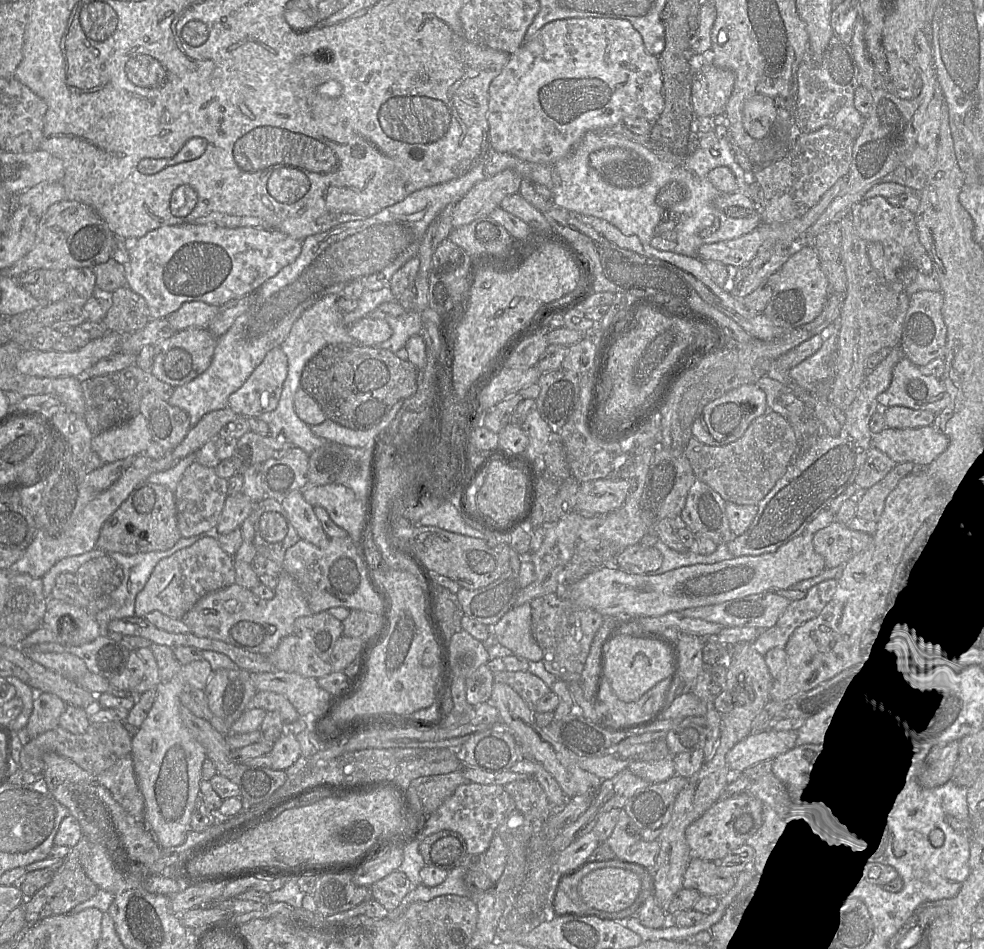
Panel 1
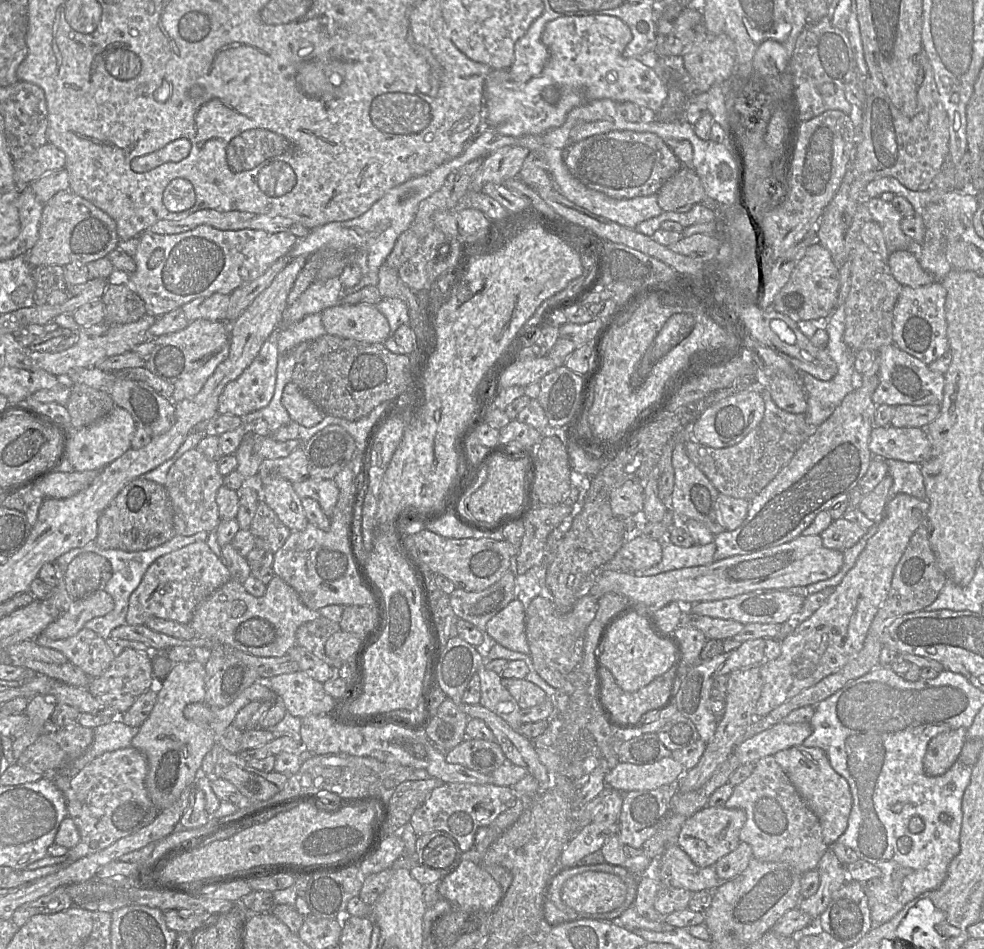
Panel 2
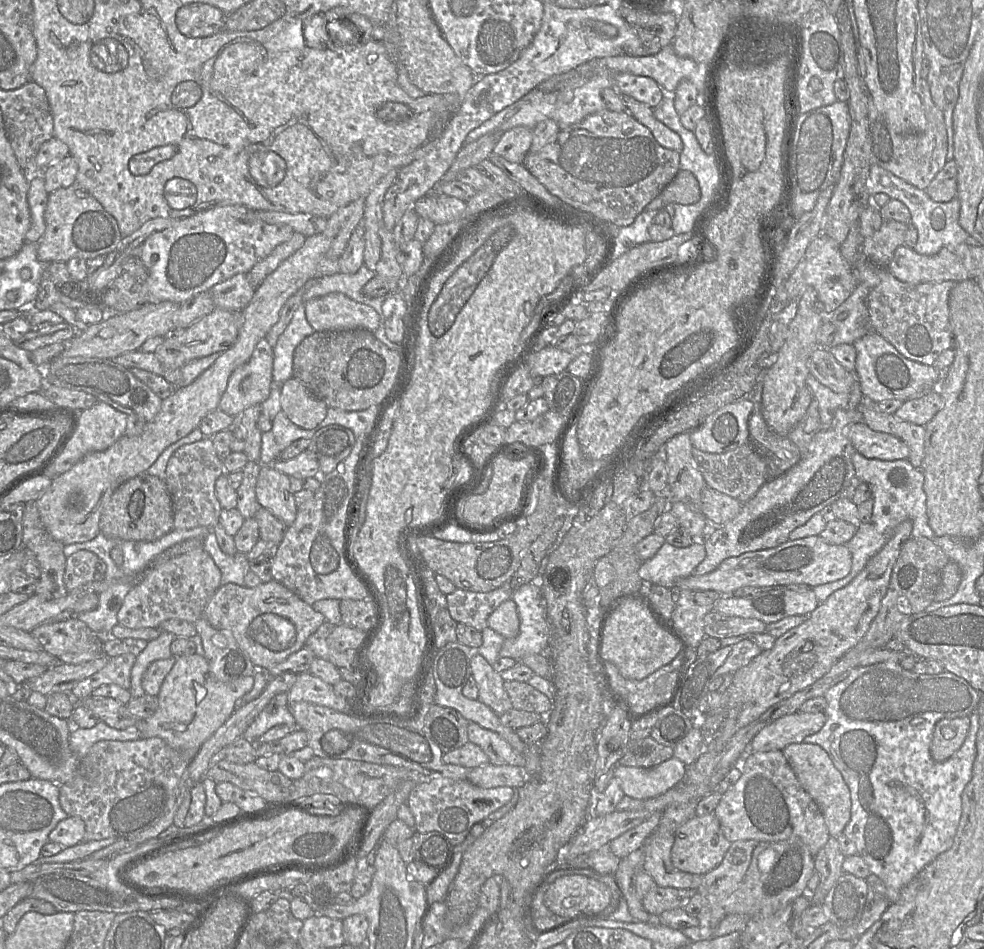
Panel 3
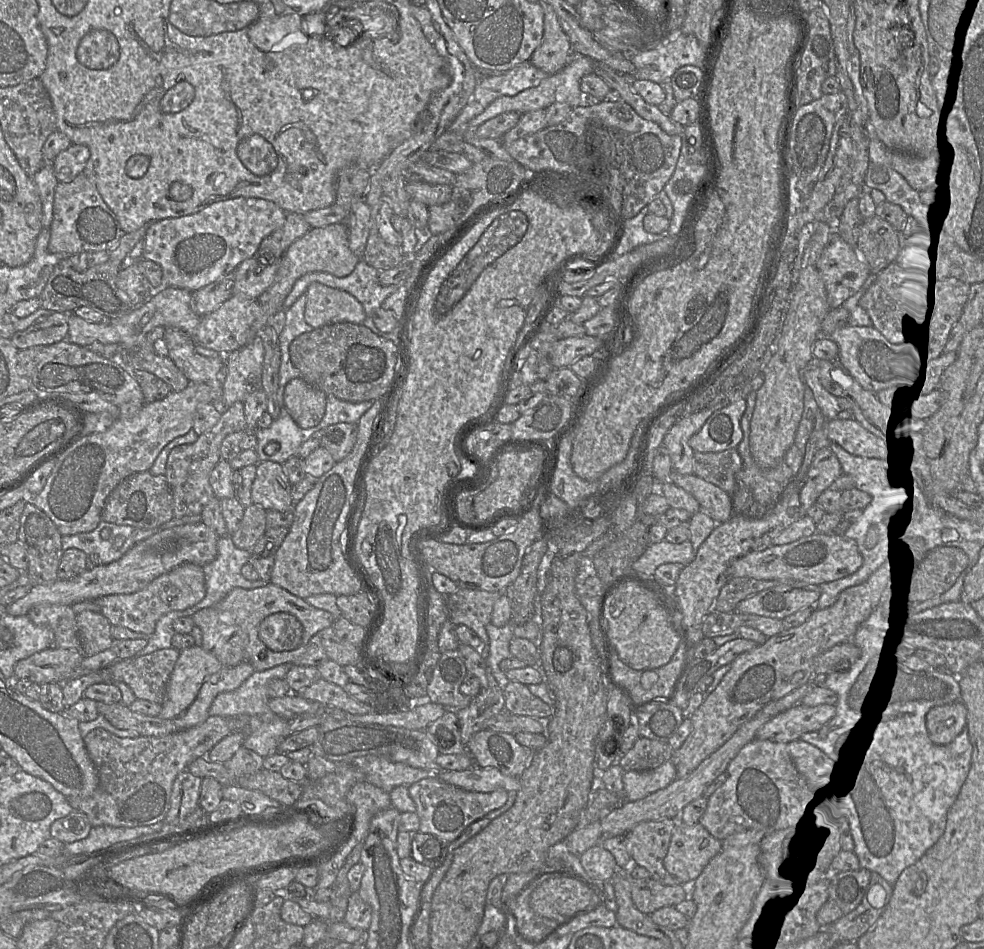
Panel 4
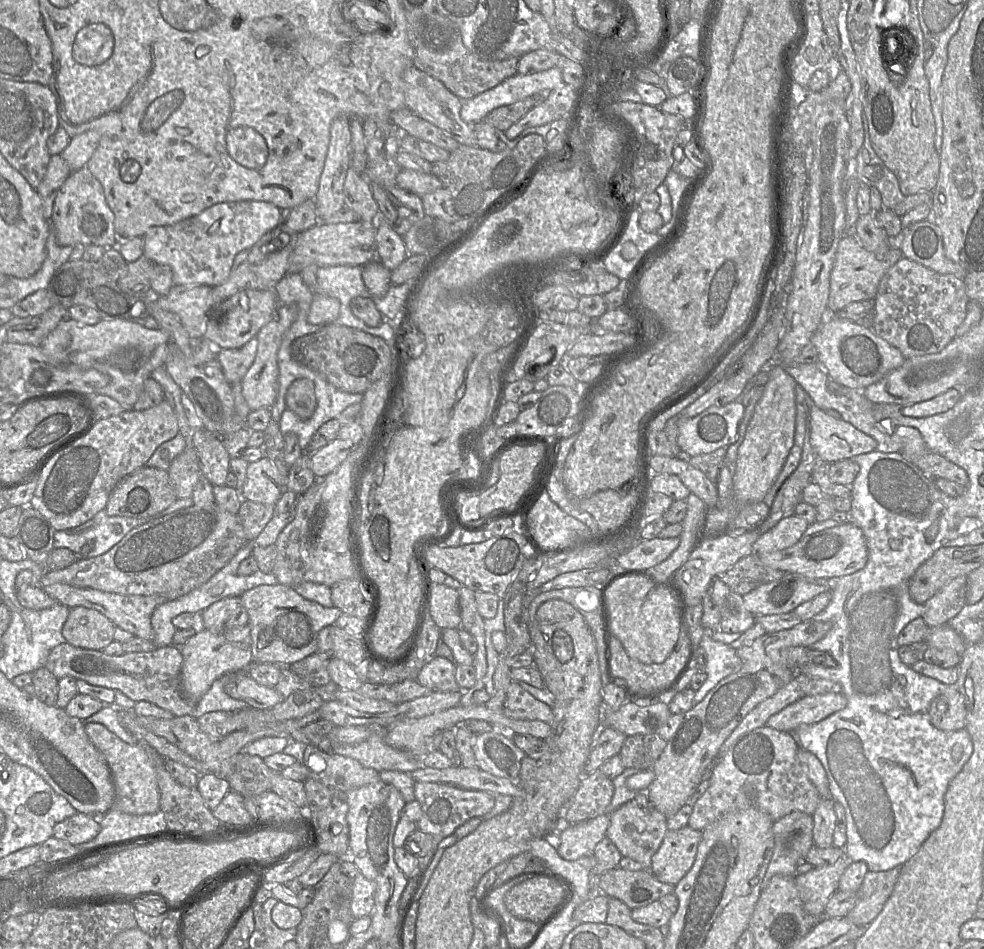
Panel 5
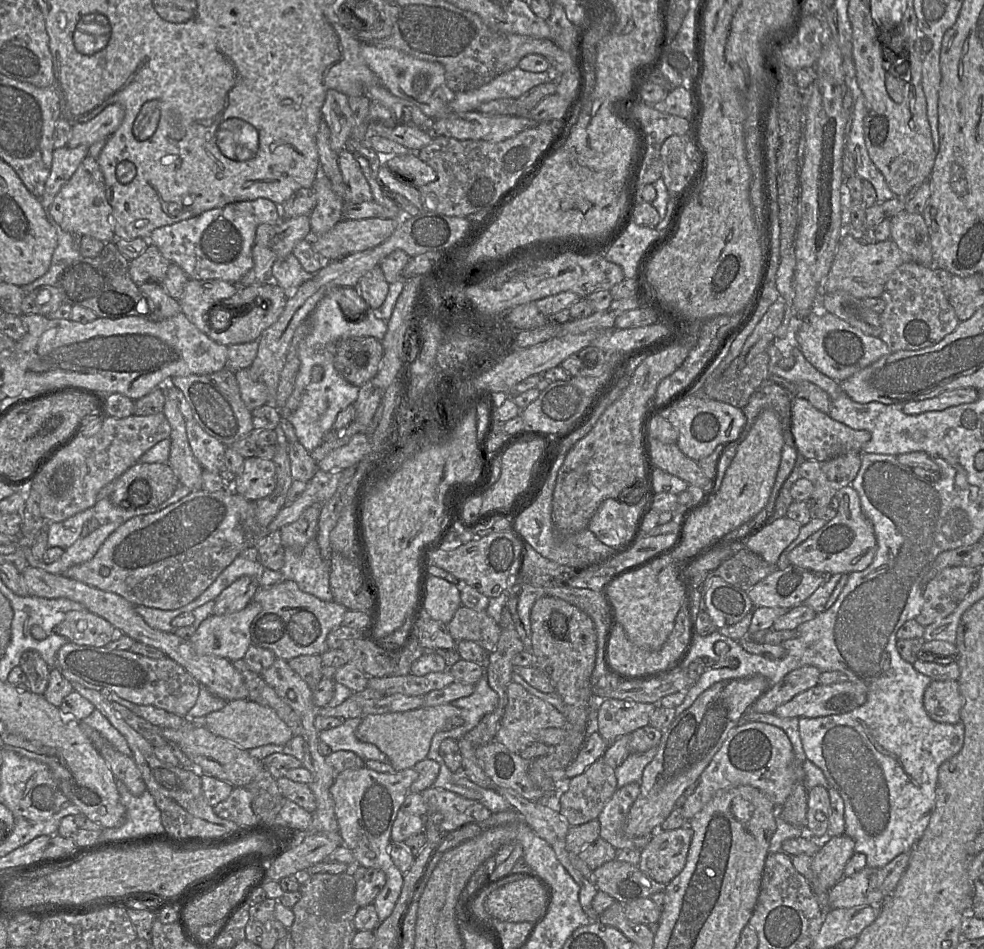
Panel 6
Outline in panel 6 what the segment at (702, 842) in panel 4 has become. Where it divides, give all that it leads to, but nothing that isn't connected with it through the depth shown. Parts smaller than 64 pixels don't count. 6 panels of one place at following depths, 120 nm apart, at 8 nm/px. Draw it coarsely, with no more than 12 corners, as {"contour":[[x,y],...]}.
{"contour":[[658,830],[638,868],[668,884],[686,865],[693,830]]}

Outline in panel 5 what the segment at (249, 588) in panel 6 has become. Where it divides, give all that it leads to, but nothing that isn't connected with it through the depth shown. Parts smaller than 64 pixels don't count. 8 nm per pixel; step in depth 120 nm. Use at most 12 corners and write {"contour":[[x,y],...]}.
{"contour":[[240,597],[223,598],[202,611],[212,633],[248,624]]}

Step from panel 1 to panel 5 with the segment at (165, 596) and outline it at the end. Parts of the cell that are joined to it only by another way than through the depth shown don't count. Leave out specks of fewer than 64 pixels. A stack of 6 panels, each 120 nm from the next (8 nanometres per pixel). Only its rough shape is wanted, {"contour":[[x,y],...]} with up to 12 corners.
{"contour":[[63,583],[44,586],[57,603],[97,610],[153,641],[160,595],[122,595]]}

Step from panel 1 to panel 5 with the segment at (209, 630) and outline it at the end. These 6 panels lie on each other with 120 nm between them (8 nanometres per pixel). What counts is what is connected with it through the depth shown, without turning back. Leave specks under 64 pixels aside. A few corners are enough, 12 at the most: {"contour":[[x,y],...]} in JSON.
{"contour":[[293,587],[240,596],[253,663],[291,665],[317,652],[342,615]]}

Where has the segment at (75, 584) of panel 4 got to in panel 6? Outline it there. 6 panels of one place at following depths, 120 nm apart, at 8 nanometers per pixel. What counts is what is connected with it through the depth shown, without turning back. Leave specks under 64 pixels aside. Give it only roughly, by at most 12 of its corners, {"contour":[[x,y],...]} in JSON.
{"contour":[[190,492],[63,576],[176,610],[268,535],[253,502]]}

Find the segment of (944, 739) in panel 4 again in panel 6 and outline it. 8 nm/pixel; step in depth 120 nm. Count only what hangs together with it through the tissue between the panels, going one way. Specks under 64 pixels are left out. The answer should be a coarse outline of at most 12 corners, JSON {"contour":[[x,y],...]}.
{"contour":[[932,680],[926,713],[936,722],[960,722],[964,698],[958,680]]}

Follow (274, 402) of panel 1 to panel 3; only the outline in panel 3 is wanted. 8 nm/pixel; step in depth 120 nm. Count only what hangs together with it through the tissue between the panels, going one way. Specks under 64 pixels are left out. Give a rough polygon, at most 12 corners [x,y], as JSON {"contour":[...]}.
{"contour":[[261,339],[230,375],[219,408],[237,416],[273,386],[274,351]]}

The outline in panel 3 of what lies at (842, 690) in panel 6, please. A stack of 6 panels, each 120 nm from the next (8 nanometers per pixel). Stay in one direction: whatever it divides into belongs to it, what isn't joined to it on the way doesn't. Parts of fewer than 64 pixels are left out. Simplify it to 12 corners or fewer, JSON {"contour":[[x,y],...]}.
{"contour":[[824,712],[784,716],[763,728],[749,752],[783,751],[825,725]]}

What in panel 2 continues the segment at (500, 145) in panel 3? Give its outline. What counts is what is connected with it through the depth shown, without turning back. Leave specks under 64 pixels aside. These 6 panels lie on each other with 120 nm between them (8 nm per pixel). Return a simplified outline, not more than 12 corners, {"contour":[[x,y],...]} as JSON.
{"contour":[[504,146],[486,156],[471,192],[518,177],[529,152]]}

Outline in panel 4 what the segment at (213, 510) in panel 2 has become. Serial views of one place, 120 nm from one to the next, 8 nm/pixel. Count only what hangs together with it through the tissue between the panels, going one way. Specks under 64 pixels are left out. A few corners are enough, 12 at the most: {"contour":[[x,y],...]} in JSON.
{"contour":[[244,403],[223,408],[194,443],[171,450],[175,519],[201,514],[222,441],[247,430]]}

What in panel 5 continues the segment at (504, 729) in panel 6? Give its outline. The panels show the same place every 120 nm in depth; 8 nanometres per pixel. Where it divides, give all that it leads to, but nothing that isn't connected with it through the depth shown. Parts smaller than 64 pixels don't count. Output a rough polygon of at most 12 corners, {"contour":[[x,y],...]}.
{"contour":[[517,681],[509,685],[503,713],[549,724],[553,709]]}

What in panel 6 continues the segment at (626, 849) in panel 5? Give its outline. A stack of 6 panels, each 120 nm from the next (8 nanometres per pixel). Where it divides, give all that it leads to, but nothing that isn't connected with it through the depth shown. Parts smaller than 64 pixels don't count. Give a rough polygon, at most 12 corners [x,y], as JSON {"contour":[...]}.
{"contour":[[640,784],[617,788],[598,817],[600,838],[616,850],[643,850],[653,834],[628,837]]}

